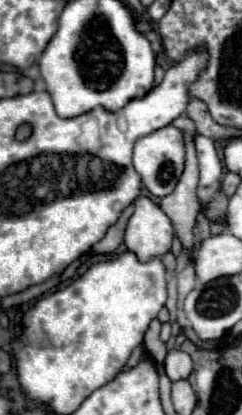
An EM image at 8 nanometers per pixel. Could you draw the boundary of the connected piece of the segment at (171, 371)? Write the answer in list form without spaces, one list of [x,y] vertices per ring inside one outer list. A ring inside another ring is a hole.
[[[172,349],[164,365],[166,365],[166,375],[170,381],[188,379],[188,375],[192,373],[192,357],[180,349]]]

